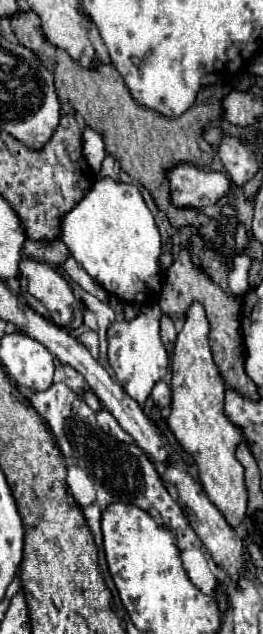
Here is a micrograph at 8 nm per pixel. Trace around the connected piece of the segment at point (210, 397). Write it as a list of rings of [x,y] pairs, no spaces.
[[[193,302],[189,310],[185,312],[185,324],[181,332],[177,334],[173,360],[171,360],[171,414],[167,418],[169,428],[173,430],[179,444],[195,458],[198,467],[198,479],[209,500],[221,510],[221,514],[227,518],[231,526],[241,524],[247,510],[247,488],[243,482],[243,466],[235,458],[237,444],[243,442],[243,432],[231,424],[223,414],[223,400],[225,400],[225,386],[221,380],[221,374],[213,362],[211,350],[209,350],[209,322],[205,318],[205,310],[199,302]]]

